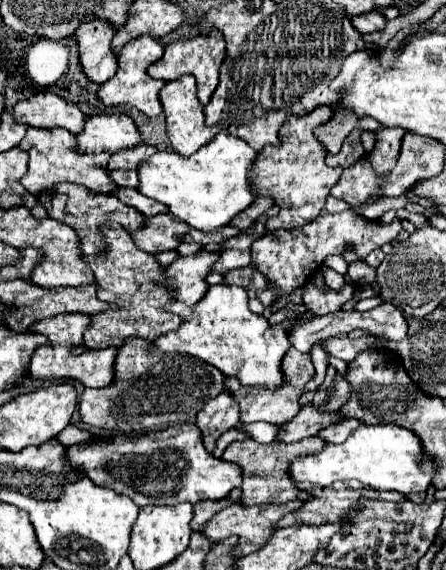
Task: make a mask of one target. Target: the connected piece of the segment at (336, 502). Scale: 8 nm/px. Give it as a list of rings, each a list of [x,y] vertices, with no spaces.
[[[302,482],[296,484],[298,490],[308,492],[312,498],[308,498],[298,510],[286,514],[284,518],[280,518],[274,528],[286,528],[292,524],[326,524],[326,522],[340,522],[340,518],[350,510],[350,506],[354,506],[354,502],[358,502],[358,498],[368,496],[374,500],[406,500],[402,494],[398,492],[378,492],[378,490],[334,490],[328,488],[324,490],[318,484],[310,484],[310,482]]]

